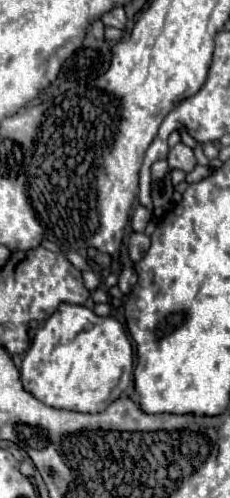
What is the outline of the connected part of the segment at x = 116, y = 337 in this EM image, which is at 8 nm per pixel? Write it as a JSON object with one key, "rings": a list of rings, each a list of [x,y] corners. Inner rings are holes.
{"rings":[[[62,303],[58,311],[36,331],[34,341],[22,359],[20,379],[22,387],[48,407],[100,413],[126,391],[132,379],[132,345],[124,333],[124,327],[114,317],[98,317],[84,305]]]}

